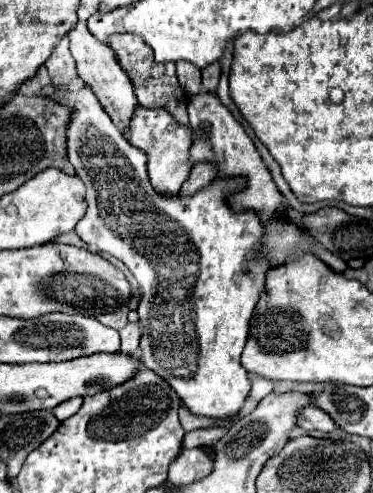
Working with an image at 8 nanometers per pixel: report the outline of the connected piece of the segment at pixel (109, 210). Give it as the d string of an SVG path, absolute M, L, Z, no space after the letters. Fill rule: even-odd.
M90 87L76 93L60 93L56 101L74 109L74 119L68 127L68 159L86 185L88 213L76 225L76 233L96 251L120 259L132 271L142 289L138 315L144 367L166 379L190 413L212 419L234 417L250 393L250 379L240 365L240 355L248 341L250 319L266 287L268 271L298 261L302 255L318 257L336 273L346 269L346 261L324 249L306 227L294 223L290 217L288 221L282 221L280 215L276 215L270 223L264 223L258 211L232 211L232 207L228 207L228 195L248 183L244 177L216 177L192 197L160 195L148 177L148 155L126 141L124 133L120 133L110 121Z

